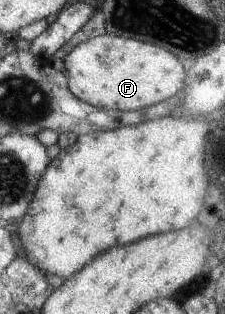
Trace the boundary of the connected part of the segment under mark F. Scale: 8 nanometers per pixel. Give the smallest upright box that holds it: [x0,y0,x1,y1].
[63,34,187,111]

